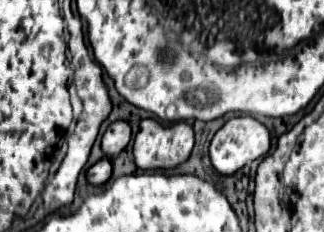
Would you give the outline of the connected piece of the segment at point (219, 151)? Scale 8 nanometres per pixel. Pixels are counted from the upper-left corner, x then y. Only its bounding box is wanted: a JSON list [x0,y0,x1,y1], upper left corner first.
[210,116,270,174]

